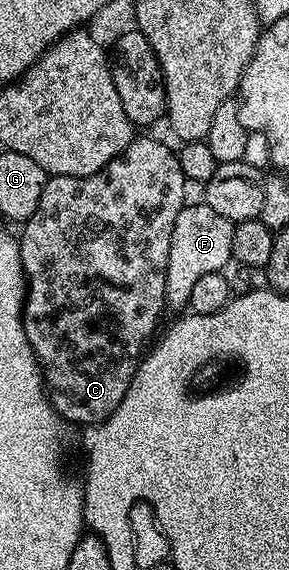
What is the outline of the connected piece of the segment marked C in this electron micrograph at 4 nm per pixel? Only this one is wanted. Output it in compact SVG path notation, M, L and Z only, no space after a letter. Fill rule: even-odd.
M135 137L115 159L108 161L108 165L104 165L104 169L100 169L96 173L84 177L49 176L44 185L44 193L40 193L40 205L36 205L36 213L32 213L32 217L28 217L26 222L21 224L20 257L22 258L22 271L26 275L26 306L22 308L22 328L32 345L34 356L38 359L38 366L42 368L45 386L49 388L50 404L67 424L94 423L94 425L101 425L109 415L115 414L118 408L125 404L131 394L130 382L134 379L134 370L137 367L139 370L139 356L143 354L144 348L151 342L150 334L154 330L156 330L155 332L159 330L158 322L162 319L162 311L167 310L168 249L172 245L172 229L176 225L176 217L182 212L188 199L186 187L188 188L188 180L180 169L180 161L173 146L170 148L168 144L161 143L158 139Z

